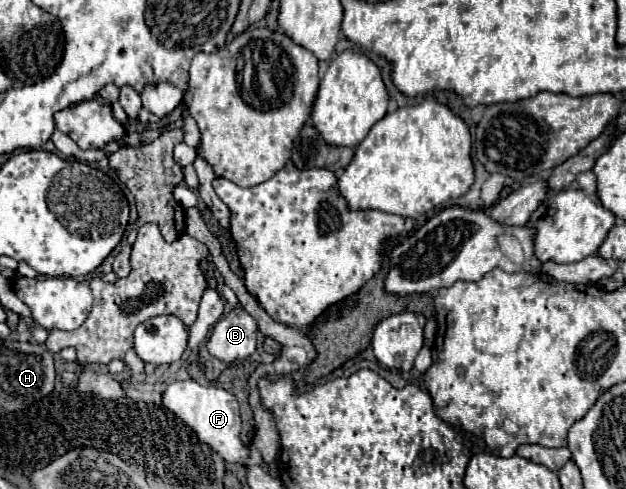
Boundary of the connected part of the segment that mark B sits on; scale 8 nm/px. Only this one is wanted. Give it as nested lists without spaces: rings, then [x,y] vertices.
[[[232,309],[212,329],[208,351],[220,361],[232,363],[250,357],[256,351],[258,325],[244,309]]]

